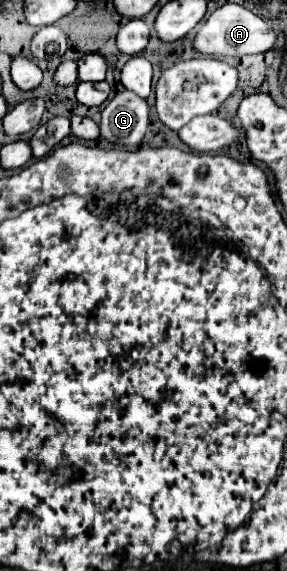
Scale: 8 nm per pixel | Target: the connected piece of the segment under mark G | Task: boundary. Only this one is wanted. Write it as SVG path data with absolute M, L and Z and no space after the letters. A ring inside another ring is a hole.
M130 91L116 93L102 109L98 123L100 139L114 145L136 147L148 129L148 117L148 103L142 97Z

